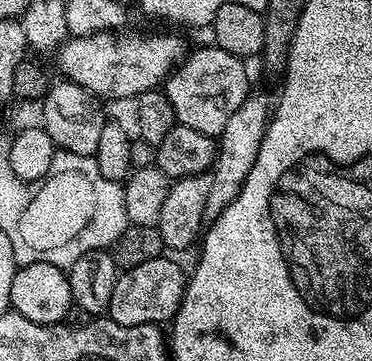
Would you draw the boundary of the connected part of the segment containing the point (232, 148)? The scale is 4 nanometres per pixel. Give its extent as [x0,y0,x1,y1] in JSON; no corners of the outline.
[206,92,273,219]

